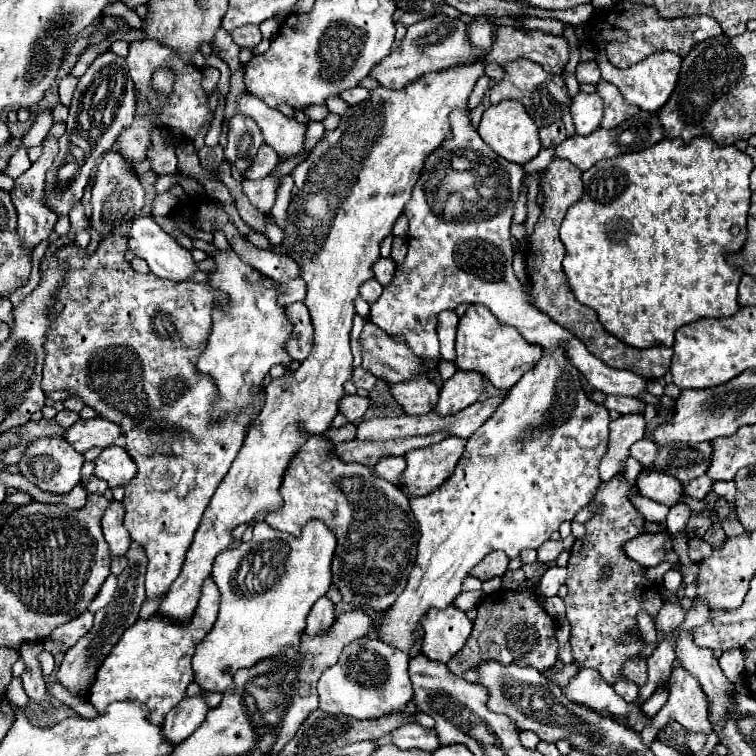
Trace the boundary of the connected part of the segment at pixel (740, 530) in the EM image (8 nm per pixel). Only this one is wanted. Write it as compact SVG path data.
M728 517L723 521L723 529L727 537L739 536L746 532L738 520L734 521Z

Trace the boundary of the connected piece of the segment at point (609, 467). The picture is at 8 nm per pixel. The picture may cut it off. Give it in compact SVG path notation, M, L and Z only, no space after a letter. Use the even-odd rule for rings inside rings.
M628 414L610 422L610 444L608 444L606 458L600 464L602 481L608 482L616 476L622 462L630 456L628 448L644 436L644 426L646 422L642 414Z

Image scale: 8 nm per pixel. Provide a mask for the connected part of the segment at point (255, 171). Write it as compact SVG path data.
M264 144L258 150L258 154L254 156L250 168L244 172L244 178L248 178L248 180L262 180L262 178L266 178L276 168L276 164L278 164L276 152L270 146Z

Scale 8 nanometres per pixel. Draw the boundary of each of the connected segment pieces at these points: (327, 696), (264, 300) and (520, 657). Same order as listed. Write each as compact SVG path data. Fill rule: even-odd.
M374 634L344 646L338 662L326 668L318 680L318 708L332 716L344 714L356 720L380 718L406 706L412 696L414 690L408 678L408 652L392 650L392 646L380 642Z
M234 250L216 252L216 270L210 272L208 284L216 290L224 290L230 296L228 312L216 308L212 334L208 338L206 350L198 360L198 370L204 374L212 374L218 386L218 402L212 410L214 416L224 416L226 412L236 412L246 404L252 404L252 388L262 388L264 376L270 372L274 364L288 366L292 358L286 352L288 342L288 318L284 308L276 302L276 294L272 290L264 290L264 286L252 286L248 278L262 278L256 270L250 270Z
M500 590L496 594L484 596L476 610L478 616L474 620L474 630L468 636L464 648L448 662L450 672L462 676L466 670L476 668L484 660L496 660L504 666L508 664L532 666L540 672L556 664L558 660L558 640L554 634L556 622L548 612L544 612L544 608L536 602L532 594Z

